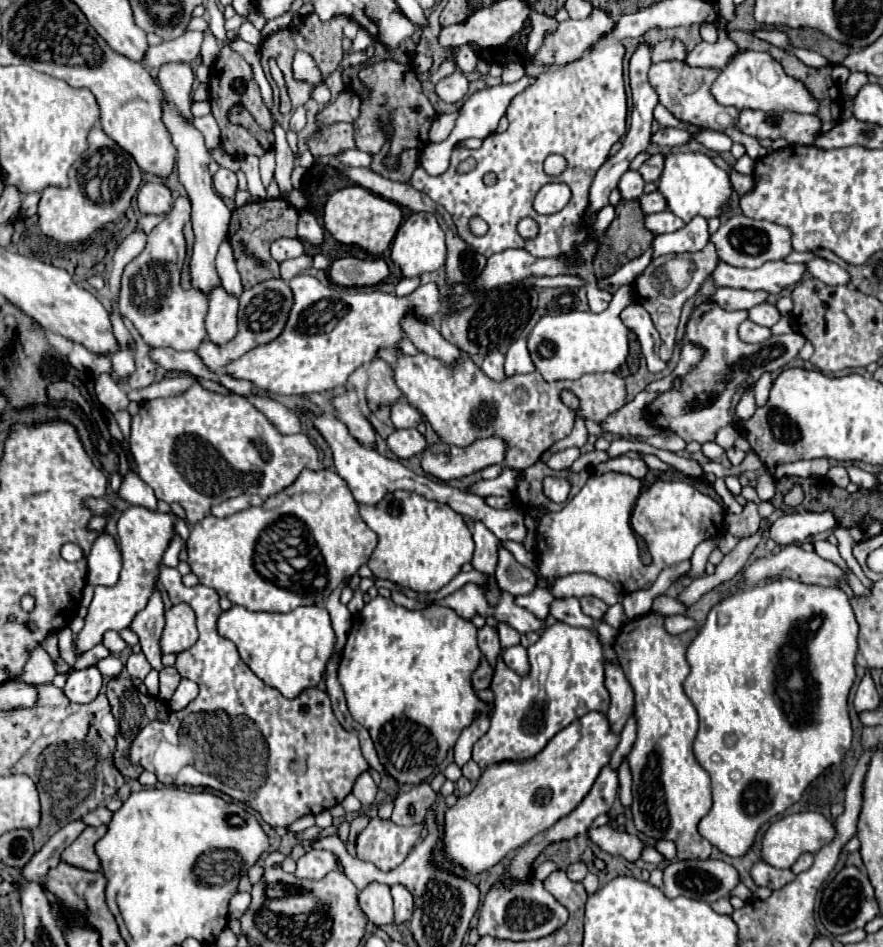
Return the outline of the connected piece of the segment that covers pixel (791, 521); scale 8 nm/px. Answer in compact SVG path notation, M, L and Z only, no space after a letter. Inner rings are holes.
M793 512L783 514L771 524L769 536L779 544L801 544L805 538L815 536L819 532L825 532L829 528L835 528L835 518L831 512Z

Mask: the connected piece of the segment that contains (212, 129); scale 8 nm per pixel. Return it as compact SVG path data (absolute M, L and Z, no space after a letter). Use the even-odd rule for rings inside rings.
M207 114L207 116L195 118L195 120L197 120L197 124L199 124L197 130L199 130L199 132L203 134L203 138L205 138L207 150L211 152L211 150L219 148L219 146L221 146L221 140L219 140L219 126L217 126L215 118L213 118L211 114ZM201 126L203 126L203 130L201 130Z

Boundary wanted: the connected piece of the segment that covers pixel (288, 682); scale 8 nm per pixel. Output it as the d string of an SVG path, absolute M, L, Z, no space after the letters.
M233 606L229 612L223 612L219 618L219 634L223 638L229 638L237 650L243 662L267 684L277 688L285 698L297 698L303 690L315 688L327 668L327 662L333 654L335 646L335 632L331 628L329 612L319 606L299 606L293 612L287 614L271 614L271 612L251 612L243 606Z

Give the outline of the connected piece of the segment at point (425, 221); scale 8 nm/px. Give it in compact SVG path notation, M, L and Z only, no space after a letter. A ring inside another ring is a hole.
M413 212L397 230L395 240L391 244L391 260L403 272L403 276L421 276L425 272L439 270L445 264L445 234L437 222L437 218L429 212Z

